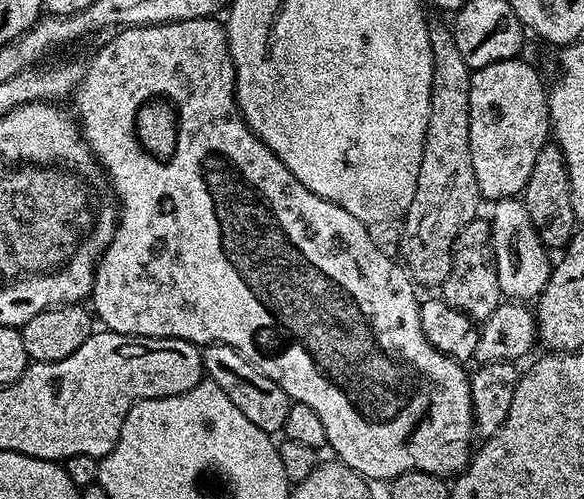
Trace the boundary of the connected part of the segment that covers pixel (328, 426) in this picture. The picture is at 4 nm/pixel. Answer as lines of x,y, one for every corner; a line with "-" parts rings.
197,17
187,21
165,21
163,25
132,25
119,28
115,33
118,34
107,45
99,47
98,54
94,58
89,58
86,74
83,75
82,80
78,83
78,88
72,94
75,109
73,109
73,112
76,114
82,138
90,145
90,150
98,158
98,164
105,169
106,176
110,179
110,186
114,188
114,195
119,207
118,226
114,232
114,238
107,247
105,255
99,259
98,269
94,273
94,291
92,294
94,305
92,304
92,309
97,320
101,324
103,321
106,324
103,326
112,333
123,333
124,335
133,335
133,337
175,337
176,339
193,341
199,347
207,345
232,347
240,355
244,355
244,359
248,359
248,363
252,363
252,367
256,367
261,373
268,375
268,379
272,379
272,383
279,385
290,396
291,402
299,401
304,403
304,407
312,407
312,411
316,411
316,415
320,415
320,423
324,423
326,443
331,450
334,448
335,454
333,453
333,456
341,464
347,465
355,473
369,479
371,482
383,481
383,483
386,483
395,477
411,473
417,469
421,473
431,473
443,479
463,472
472,456
470,436
475,436
476,433
474,412
472,411
472,395
470,394
470,378
467,370
462,370
465,368
454,358
436,351
436,347
432,347
432,343
428,343
428,339
424,335
424,327
420,327
420,311
418,310
420,297
414,294
414,289
416,290
415,282
410,280
410,274
397,260
394,262
384,250
378,249
373,235
370,234
373,232
368,226
360,219
356,219
356,215
348,215
348,211
344,211
344,207
340,207
336,203
308,191
308,187
304,187
300,183
300,179
296,179
296,175
292,175
292,171
288,171
288,167
284,167
284,163
280,163
278,156
247,127
241,116
236,115
238,113
238,98
234,96
234,60
230,54
230,42
226,40
226,30
223,22
214,17

